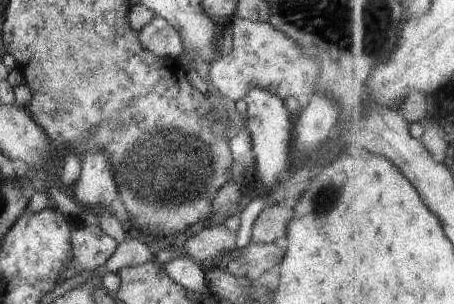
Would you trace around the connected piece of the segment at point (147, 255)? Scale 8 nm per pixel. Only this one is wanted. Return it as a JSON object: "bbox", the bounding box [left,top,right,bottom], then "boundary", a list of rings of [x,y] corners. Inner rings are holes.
{"bbox":[105,238,156,273],"boundary":[[[126,238],[109,258],[105,272],[117,273],[120,268],[136,267],[147,262],[156,262],[156,256],[150,247],[138,239]]]}

